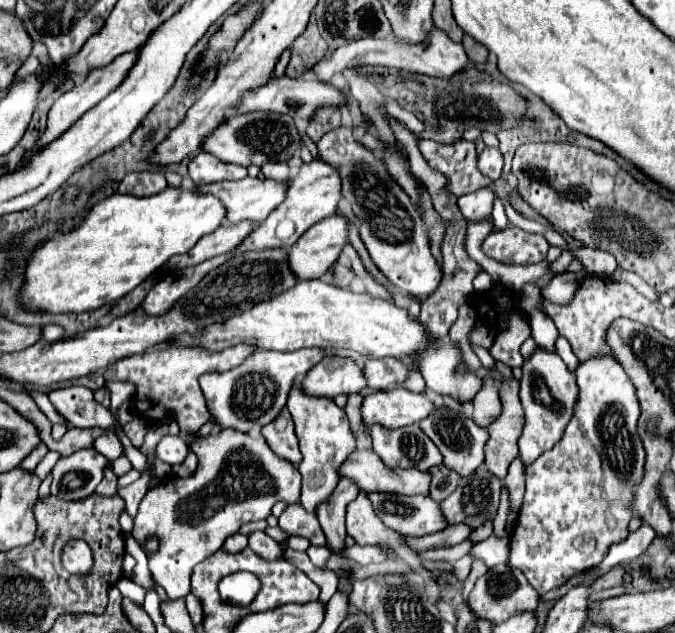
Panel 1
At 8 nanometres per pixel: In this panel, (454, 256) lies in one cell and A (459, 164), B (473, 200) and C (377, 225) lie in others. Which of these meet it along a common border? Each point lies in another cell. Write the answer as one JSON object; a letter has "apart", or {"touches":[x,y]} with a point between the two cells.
{"A":{"touches":[436,170]},"B":{"touches":[460,211]},"C":{"touches":[437,288]}}

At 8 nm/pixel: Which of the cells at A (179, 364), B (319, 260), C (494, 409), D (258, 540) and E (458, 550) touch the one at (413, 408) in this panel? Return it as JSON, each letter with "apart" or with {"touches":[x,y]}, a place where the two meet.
{"A":"apart","B":"apart","C":"apart","D":"apart","E":"apart"}

